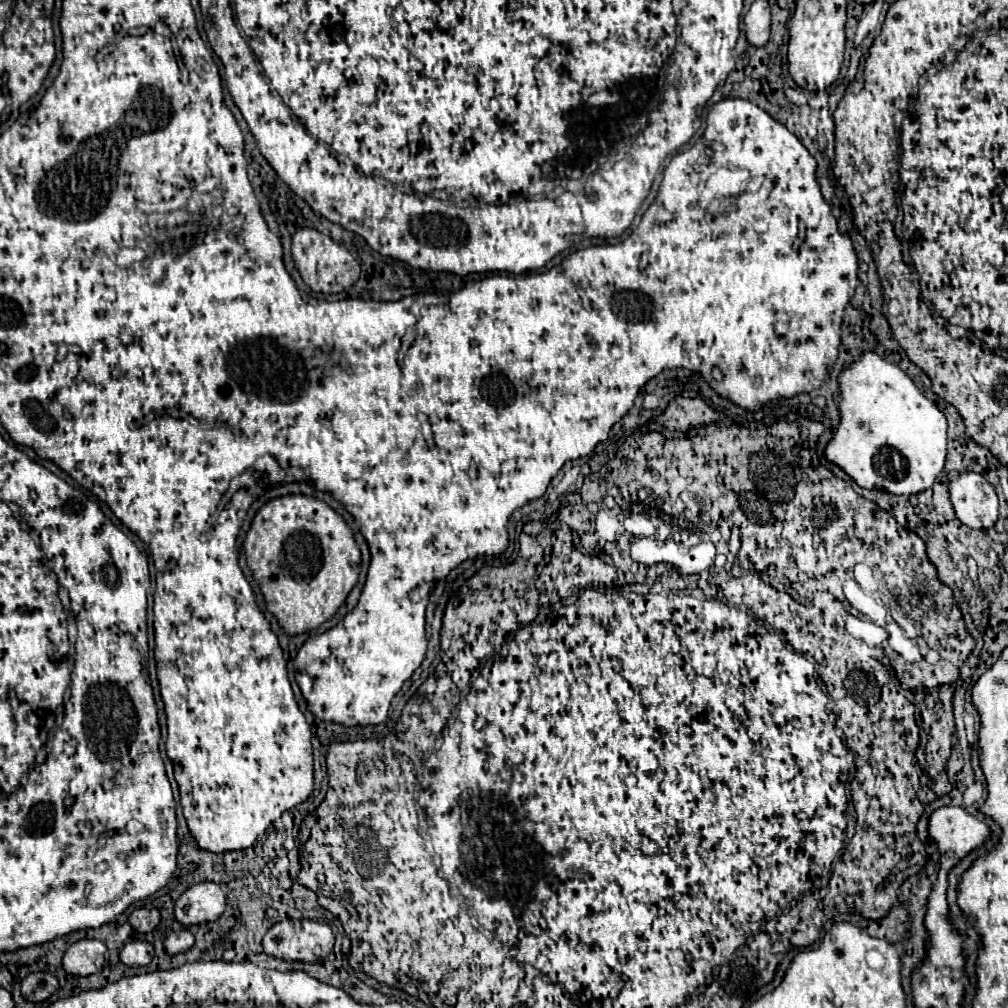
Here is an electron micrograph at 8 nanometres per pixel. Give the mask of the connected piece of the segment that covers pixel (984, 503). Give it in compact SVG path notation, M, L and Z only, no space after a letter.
M966 472L954 476L950 480L950 500L958 520L968 528L986 530L998 520L998 496L982 474Z

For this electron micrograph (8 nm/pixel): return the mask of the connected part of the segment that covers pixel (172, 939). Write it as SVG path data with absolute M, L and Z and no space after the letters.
M182 928L182 930L178 930L178 932L172 932L172 934L164 940L164 950L166 950L168 954L186 952L186 950L190 950L192 946L194 946L194 936L192 936L186 928Z

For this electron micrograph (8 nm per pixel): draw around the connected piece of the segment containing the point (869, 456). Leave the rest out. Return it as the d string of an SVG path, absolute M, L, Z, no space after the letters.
M866 352L862 354L860 360L852 362L842 374L840 374L840 396L838 396L838 406L840 406L840 426L834 432L834 438L828 442L826 446L826 458L834 464L838 464L846 474L850 474L858 486L868 488L868 490L886 490L890 494L904 494L904 496L912 496L912 494L920 494L928 488L932 488L934 480L940 476L940 472L944 470L944 460L946 460L946 418L944 414L938 410L938 406L934 402L930 402L912 382L912 378L902 372L896 364L890 364L886 360L882 360L878 354L874 352Z

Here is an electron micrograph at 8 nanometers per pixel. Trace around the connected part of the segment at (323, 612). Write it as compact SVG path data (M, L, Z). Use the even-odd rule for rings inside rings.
M282 496L270 500L266 506L260 508L252 526L244 540L244 554L250 568L252 562L252 576L264 594L266 610L278 620L286 634L296 636L310 630L316 630L322 622L332 618L338 608L344 604L348 592L358 582L360 572L360 550L354 542L354 534L348 524L338 516L326 502L310 496Z

